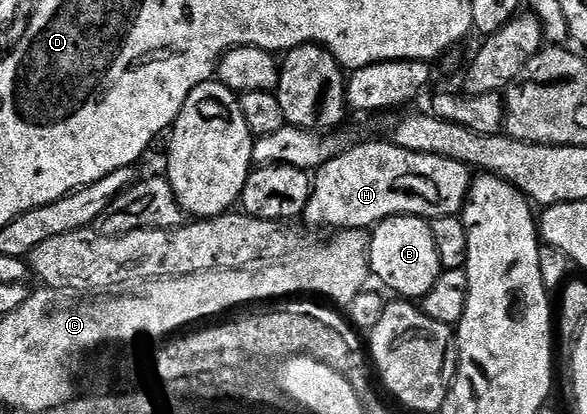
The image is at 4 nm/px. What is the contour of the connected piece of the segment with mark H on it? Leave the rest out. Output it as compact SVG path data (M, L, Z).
M366 141L363 145L354 145L351 149L343 148L337 157L333 157L328 163L316 170L312 180L314 182L314 190L310 192L310 202L306 207L304 221L310 225L315 225L318 229L330 228L330 231L341 231L343 229L364 229L369 230L375 225L379 225L382 221L386 221L390 217L421 217L423 219L433 219L435 217L456 217L466 208L466 197L470 193L470 183L472 180L472 170L464 163L456 163L456 159L444 159L440 155L424 155L416 151L408 151L401 149L398 145L386 141Z

